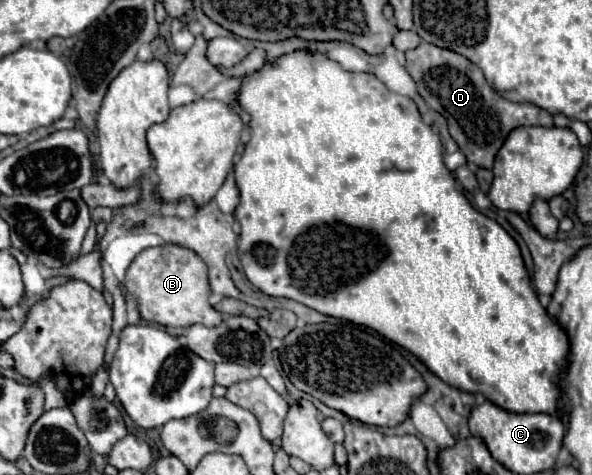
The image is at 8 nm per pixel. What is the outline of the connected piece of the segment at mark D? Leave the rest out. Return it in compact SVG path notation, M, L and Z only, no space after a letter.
M420 43L416 49L406 51L404 69L414 79L420 97L426 105L446 117L448 131L458 143L466 159L482 169L492 169L494 155L502 147L506 135L520 125L552 127L552 115L532 103L514 103L496 93L484 79L482 71L474 67L466 57L440 49L430 43Z

